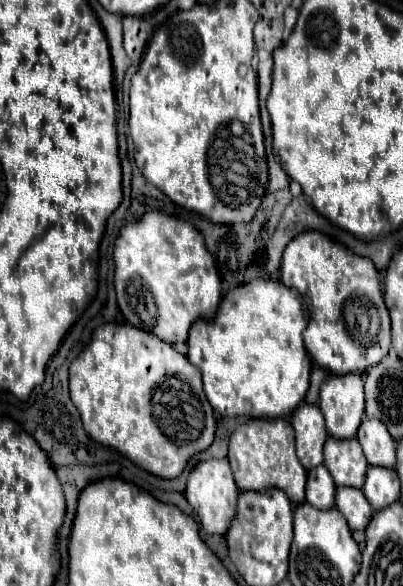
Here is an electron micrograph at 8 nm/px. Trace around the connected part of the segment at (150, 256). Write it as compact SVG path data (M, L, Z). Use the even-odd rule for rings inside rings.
M162 211L144 213L142 219L120 229L114 243L114 289L118 297L118 307L130 325L154 333L162 341L170 343L186 341L188 329L196 319L212 319L222 297L216 263L206 251L200 231L192 223Z

